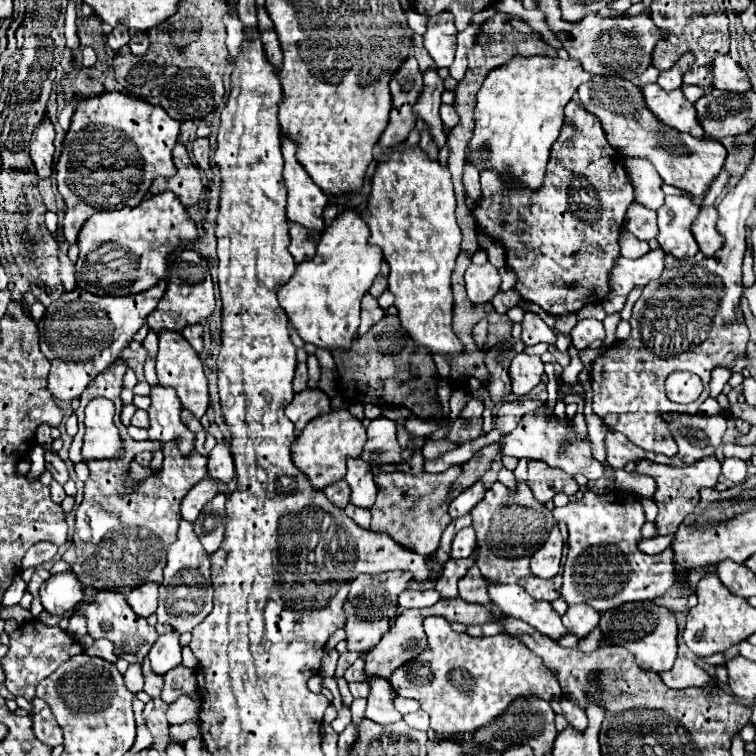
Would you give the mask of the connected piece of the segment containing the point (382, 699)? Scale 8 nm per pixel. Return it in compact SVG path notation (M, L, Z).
M370 681L370 697L368 697L368 707L366 707L366 719L372 719L374 723L380 725L390 725L402 719L402 715L394 709L392 705L394 693L388 681Z

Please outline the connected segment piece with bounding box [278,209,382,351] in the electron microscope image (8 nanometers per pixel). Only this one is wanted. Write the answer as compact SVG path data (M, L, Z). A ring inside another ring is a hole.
M344 211L322 233L316 257L300 263L296 273L278 289L278 303L304 343L328 351L348 351L352 347L360 325L360 301L380 273L382 263L380 251L368 251L368 235L360 211Z

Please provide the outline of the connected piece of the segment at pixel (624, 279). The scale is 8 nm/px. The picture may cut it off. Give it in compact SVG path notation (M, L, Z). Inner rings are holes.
M662 249L648 251L640 259L618 259L614 273L610 273L610 289L614 295L628 295L634 287L644 287L650 281L658 279L664 271L664 253Z

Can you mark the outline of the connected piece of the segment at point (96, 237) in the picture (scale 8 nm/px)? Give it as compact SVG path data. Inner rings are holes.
M162 191L156 195L150 195L144 199L138 207L126 207L120 211L106 211L106 213L96 213L86 221L78 235L78 247L80 247L80 257L78 257L78 287L94 293L94 295L132 295L132 293L142 293L158 281L166 279L166 259L176 253L178 249L188 249L198 241L198 227L196 223L188 217L186 207L178 201L178 197L172 191ZM104 243L114 243L118 247L124 247L138 255L138 267L128 273L112 271L108 269L102 261L96 259L96 251Z

